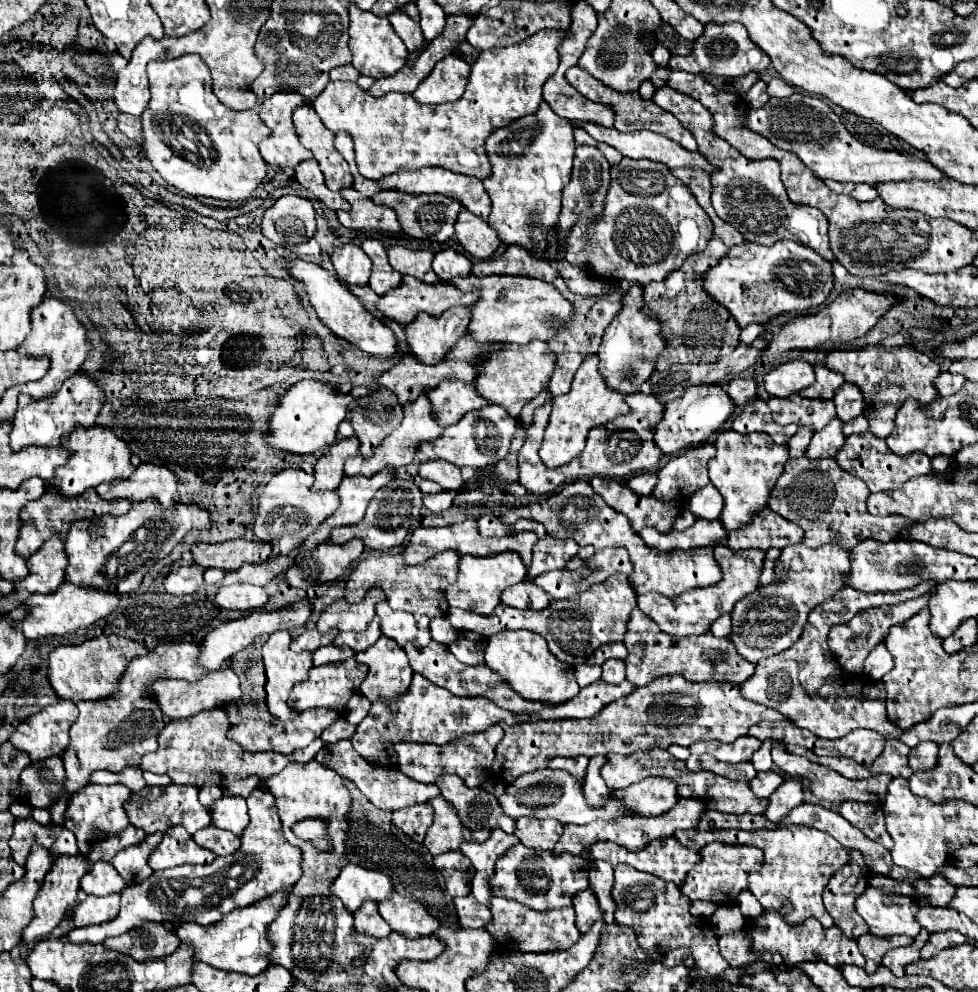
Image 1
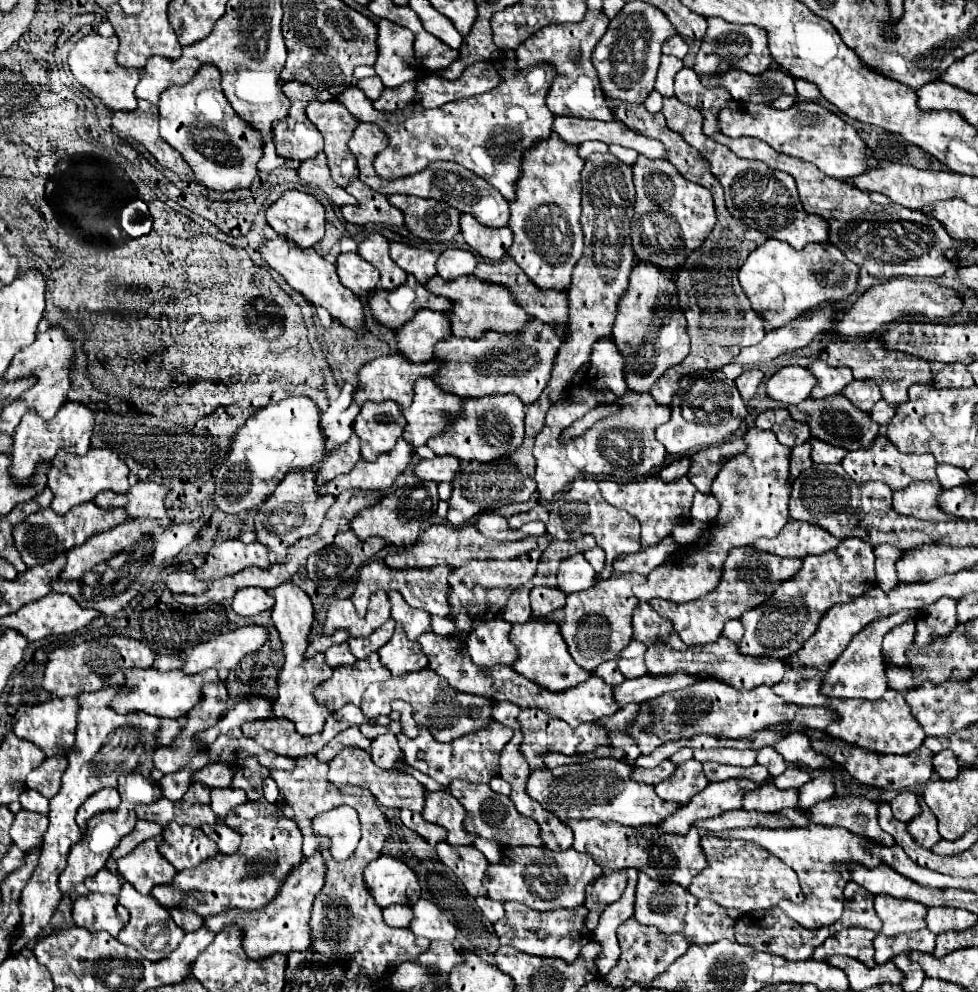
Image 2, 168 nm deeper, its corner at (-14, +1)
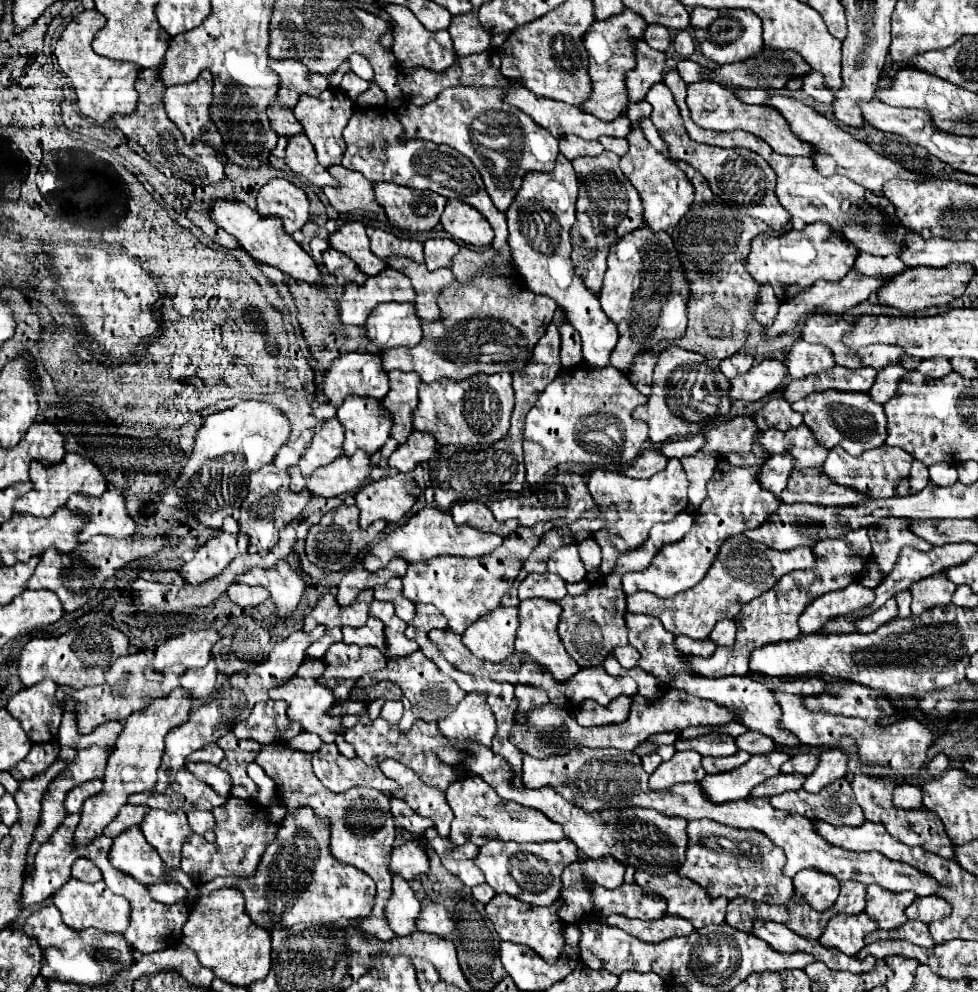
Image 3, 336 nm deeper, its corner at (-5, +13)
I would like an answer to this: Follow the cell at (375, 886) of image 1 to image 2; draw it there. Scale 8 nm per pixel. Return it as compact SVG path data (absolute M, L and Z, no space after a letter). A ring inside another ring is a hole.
M381 855L365 869L365 881L377 905L389 907L395 903L415 905L421 897L421 885L415 871L397 857Z

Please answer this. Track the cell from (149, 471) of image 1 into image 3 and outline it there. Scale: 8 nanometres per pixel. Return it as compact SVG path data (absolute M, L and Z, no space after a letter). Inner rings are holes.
M110 487L102 497L82 497L82 493L74 493L66 505L72 511L88 515L88 525L78 535L80 543L96 533L126 537L136 531L136 521L130 517L126 497L118 487Z

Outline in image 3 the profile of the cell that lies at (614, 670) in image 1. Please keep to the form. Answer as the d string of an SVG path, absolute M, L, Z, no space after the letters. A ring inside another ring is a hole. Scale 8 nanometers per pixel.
M624 645L624 647L614 649L614 657L618 659L618 663L620 663L624 669L632 669L632 667L636 667L636 663L638 663L638 651L636 651L632 645Z

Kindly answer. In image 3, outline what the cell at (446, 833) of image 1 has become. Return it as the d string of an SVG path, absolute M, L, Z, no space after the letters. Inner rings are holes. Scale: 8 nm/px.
M386 759L380 763L380 769L386 777L400 783L400 789L392 795L398 799L404 799L418 815L428 817L434 821L434 827L442 837L448 837L450 833L450 821L452 821L452 809L446 801L446 793L442 789L430 789L412 769L406 765Z

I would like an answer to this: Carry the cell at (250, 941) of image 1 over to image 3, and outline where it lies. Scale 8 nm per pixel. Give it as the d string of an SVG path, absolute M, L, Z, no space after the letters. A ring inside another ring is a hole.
M310 807L288 813L276 835L268 845L266 855L252 879L224 877L208 883L208 889L234 887L246 899L246 913L266 931L288 929L294 923L334 923L342 917L348 921L366 917L374 905L374 881L350 865L334 861L328 849L328 821L318 821Z

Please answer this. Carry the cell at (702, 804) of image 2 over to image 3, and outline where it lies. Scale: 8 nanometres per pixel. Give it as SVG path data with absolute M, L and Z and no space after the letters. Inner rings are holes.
M772 751L768 755L754 755L746 765L732 769L730 773L706 775L700 781L702 793L706 799L714 803L736 801L750 795L750 789L760 785L762 781L780 773L780 765L790 759L790 755Z

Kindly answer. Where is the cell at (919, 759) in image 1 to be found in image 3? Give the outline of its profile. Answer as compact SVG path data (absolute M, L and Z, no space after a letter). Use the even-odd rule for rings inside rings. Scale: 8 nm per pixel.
M938 753L930 763L928 763L928 775L930 777L940 777L944 771L946 771L946 767L948 767L948 757L944 755L944 753Z

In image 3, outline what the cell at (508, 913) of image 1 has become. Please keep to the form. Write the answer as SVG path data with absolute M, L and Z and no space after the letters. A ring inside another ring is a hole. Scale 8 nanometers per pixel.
M506 893L496 895L490 899L486 905L488 919L494 923L494 929L498 931L502 941L512 941L512 943L522 943L534 949L544 961L558 961L562 949L564 949L564 927L566 923L560 919L558 911L564 905L564 901L554 901L550 907L538 907L538 905L526 905L524 901L518 901Z

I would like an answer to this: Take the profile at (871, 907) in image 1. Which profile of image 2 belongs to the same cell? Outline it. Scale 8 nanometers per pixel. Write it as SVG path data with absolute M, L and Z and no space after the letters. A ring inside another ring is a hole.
M877 895L875 911L877 911L879 919L883 921L881 933L887 937L925 929L923 915L927 913L927 907L919 905L917 901L895 899L891 895Z

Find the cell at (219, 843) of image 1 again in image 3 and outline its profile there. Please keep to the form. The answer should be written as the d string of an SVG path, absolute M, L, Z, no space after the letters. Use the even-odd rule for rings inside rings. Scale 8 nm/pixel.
M190 811L188 823L194 829L194 833L204 835L206 831L214 831L214 815L210 811Z

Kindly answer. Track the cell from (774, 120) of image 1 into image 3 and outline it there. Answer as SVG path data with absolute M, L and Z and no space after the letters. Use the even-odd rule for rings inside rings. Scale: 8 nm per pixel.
M698 81L688 85L688 97L686 103L692 113L692 121L700 125L702 129L712 129L712 131L736 131L744 129L760 139L764 139L776 153L780 155L806 155L814 157L814 149L806 145L806 141L798 141L794 133L790 133L790 125L786 125L786 119L782 113L776 113L776 109L770 109L768 105L746 105L742 103L734 93L724 89L722 85L714 81Z

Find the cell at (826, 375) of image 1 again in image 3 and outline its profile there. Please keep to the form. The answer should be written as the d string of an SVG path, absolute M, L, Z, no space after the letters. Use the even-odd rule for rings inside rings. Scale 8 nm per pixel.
M796 339L790 347L788 355L788 373L794 379L804 379L806 375L814 375L826 369L832 369L834 355L824 345L810 345L804 339Z

